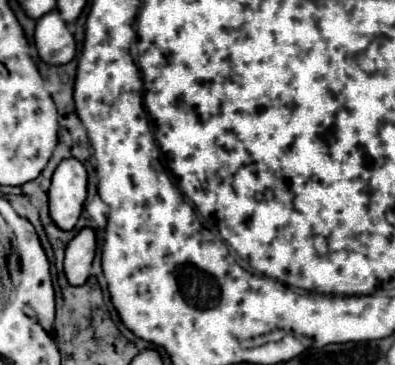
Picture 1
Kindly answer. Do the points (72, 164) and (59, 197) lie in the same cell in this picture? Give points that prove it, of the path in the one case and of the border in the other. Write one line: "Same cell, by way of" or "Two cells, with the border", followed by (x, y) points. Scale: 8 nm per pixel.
Same cell, by way of (64, 180)

